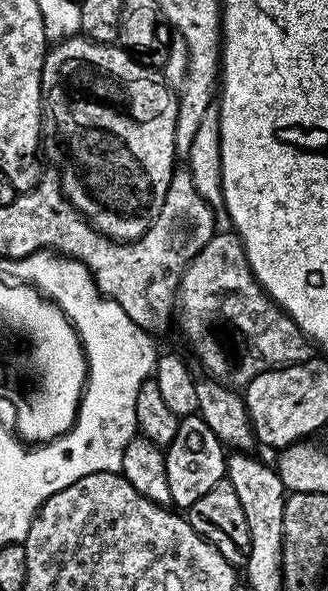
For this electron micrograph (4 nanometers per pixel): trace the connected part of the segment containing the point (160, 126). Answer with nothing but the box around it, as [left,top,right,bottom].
[41,35,178,243]

